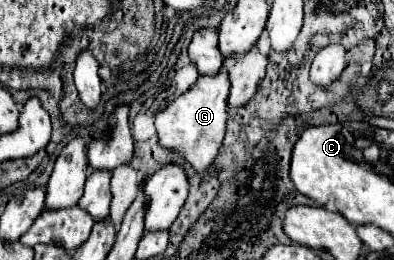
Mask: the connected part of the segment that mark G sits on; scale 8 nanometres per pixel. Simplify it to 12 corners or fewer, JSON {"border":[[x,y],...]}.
{"border":[[199,77],[155,115],[199,175],[223,145],[229,79]]}

